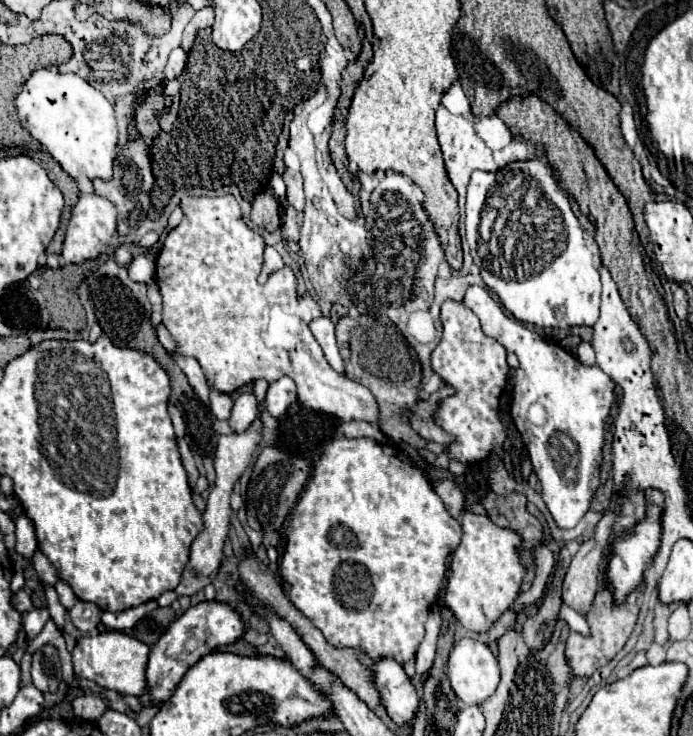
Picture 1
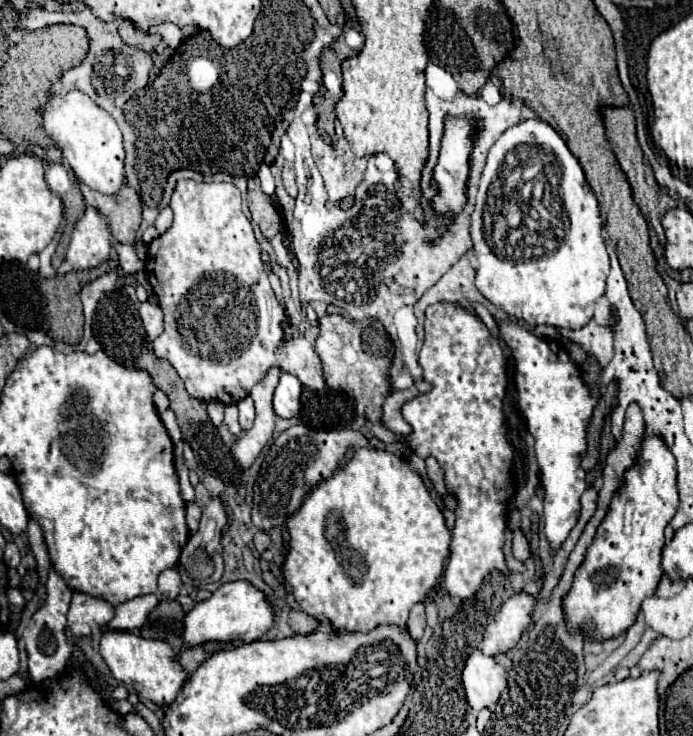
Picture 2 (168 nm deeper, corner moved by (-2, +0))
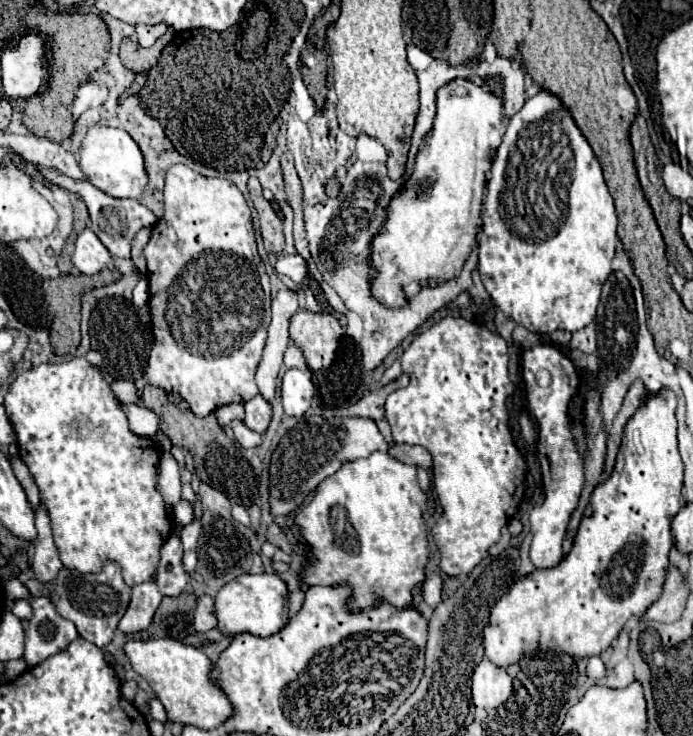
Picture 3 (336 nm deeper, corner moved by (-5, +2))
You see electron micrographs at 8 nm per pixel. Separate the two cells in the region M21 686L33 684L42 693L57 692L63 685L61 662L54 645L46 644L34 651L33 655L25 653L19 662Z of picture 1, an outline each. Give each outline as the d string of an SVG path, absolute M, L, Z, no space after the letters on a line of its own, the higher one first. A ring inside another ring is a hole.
M46 644L31 655L31 684L42 693L57 692L63 685L61 662L54 645Z
M25 653L19 662L21 670L21 686L31 684L31 655Z

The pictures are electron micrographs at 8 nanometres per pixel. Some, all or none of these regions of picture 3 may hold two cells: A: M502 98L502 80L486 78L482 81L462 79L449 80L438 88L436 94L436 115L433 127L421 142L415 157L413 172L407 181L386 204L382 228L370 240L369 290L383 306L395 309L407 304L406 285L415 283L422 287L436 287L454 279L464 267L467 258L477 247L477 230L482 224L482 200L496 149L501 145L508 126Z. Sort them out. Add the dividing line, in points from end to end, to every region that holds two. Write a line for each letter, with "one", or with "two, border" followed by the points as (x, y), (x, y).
A: one

